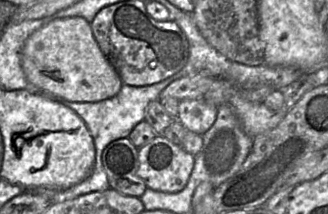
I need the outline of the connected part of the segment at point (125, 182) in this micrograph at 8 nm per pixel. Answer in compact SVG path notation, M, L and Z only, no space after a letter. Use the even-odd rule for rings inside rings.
M126 138L108 144L102 152L102 164L110 188L125 196L140 198L147 189L138 176L138 148Z

